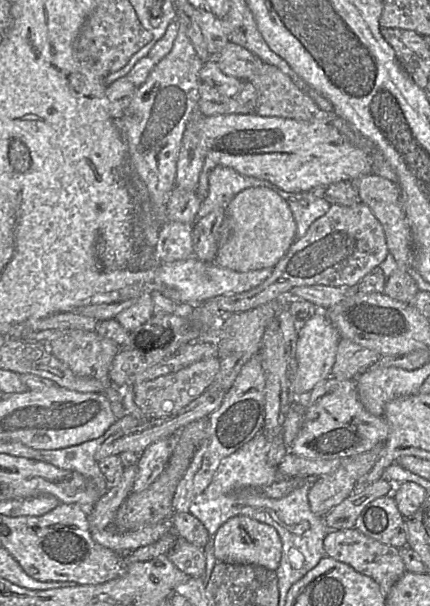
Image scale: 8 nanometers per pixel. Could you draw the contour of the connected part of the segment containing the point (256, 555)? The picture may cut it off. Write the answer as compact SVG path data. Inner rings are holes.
M236 516L224 523L212 536L213 553L217 561L232 564L252 564L275 571L282 558L282 541L272 526L247 516Z

